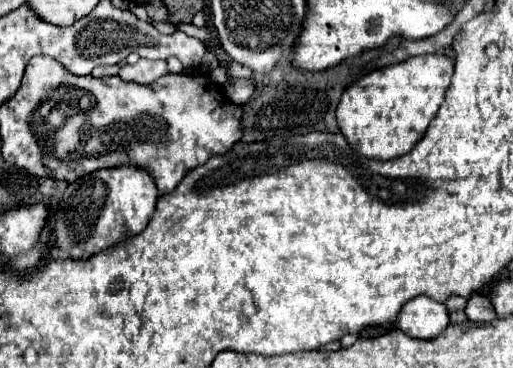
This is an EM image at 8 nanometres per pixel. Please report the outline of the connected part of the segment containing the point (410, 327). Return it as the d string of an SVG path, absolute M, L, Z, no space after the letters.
M414 298L406 302L396 322L402 332L420 340L436 338L448 324L450 320L446 306L442 302L434 302L432 298Z

